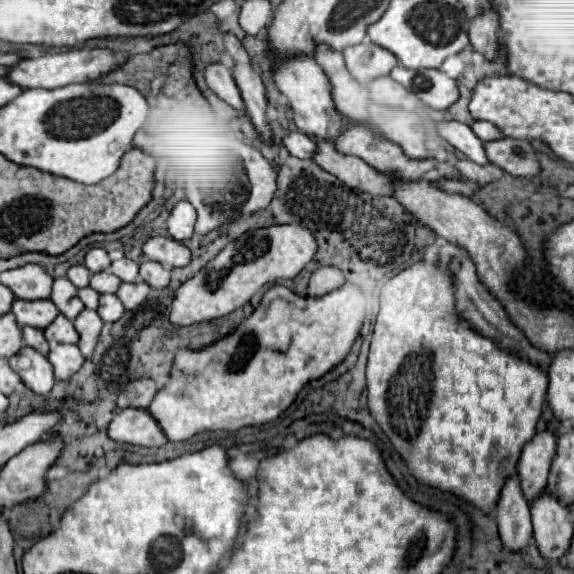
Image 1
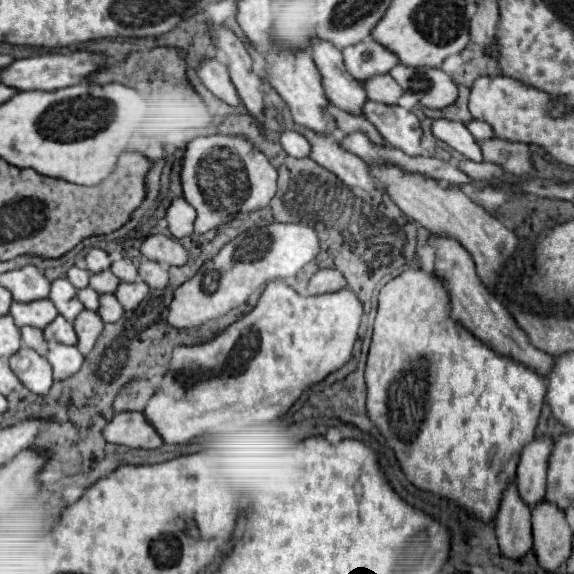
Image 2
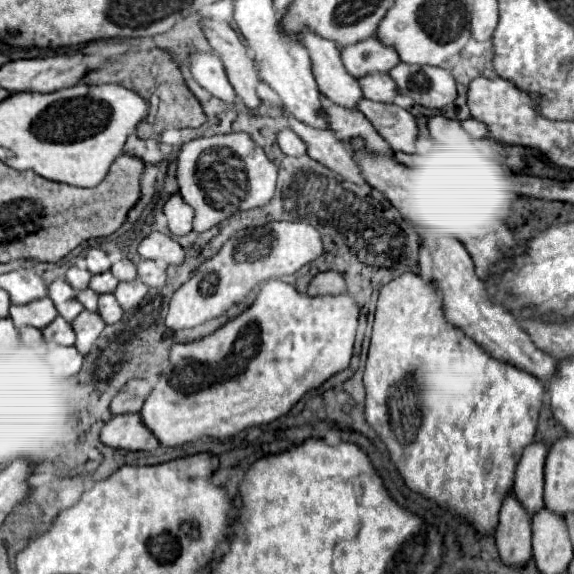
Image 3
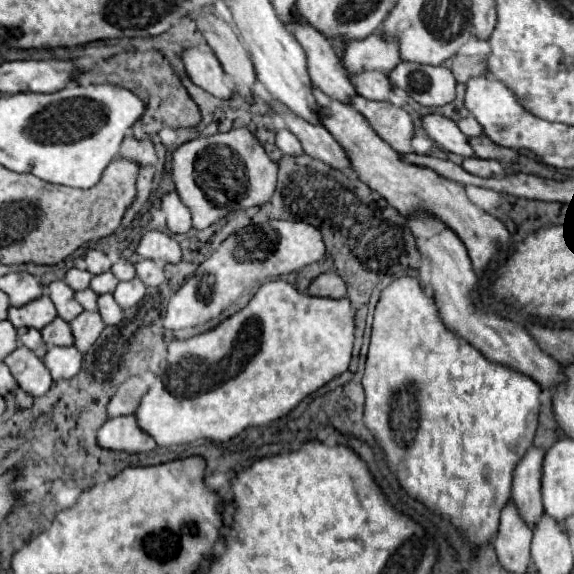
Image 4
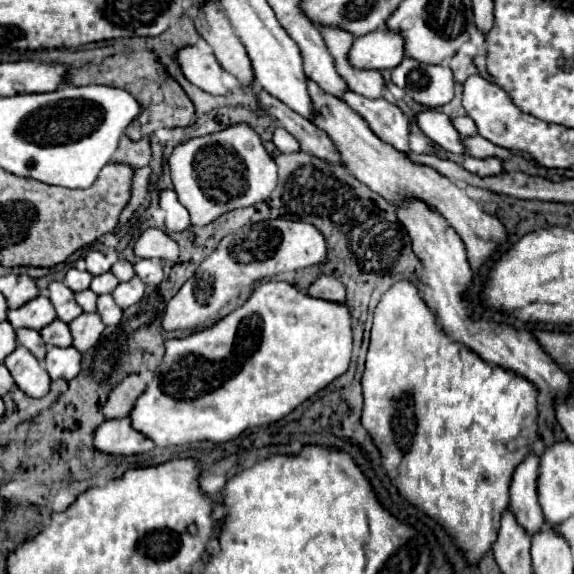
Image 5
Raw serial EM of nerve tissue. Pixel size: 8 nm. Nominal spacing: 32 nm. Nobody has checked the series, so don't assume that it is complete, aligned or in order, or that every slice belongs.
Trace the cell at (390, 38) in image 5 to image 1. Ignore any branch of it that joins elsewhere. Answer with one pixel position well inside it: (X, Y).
(367, 61)

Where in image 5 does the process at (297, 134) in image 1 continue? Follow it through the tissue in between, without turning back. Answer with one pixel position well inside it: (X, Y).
(286, 143)

